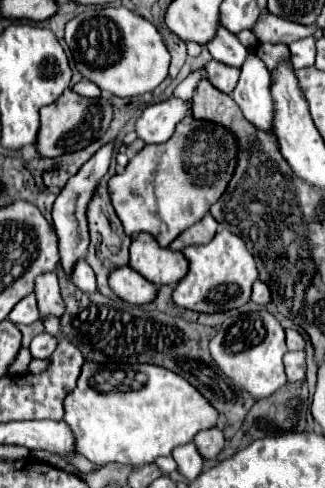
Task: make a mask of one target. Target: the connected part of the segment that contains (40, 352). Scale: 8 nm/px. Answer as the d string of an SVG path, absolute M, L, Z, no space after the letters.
M46 332L34 336L30 342L32 358L48 358L54 352L54 348L56 348L56 338L46 334Z

